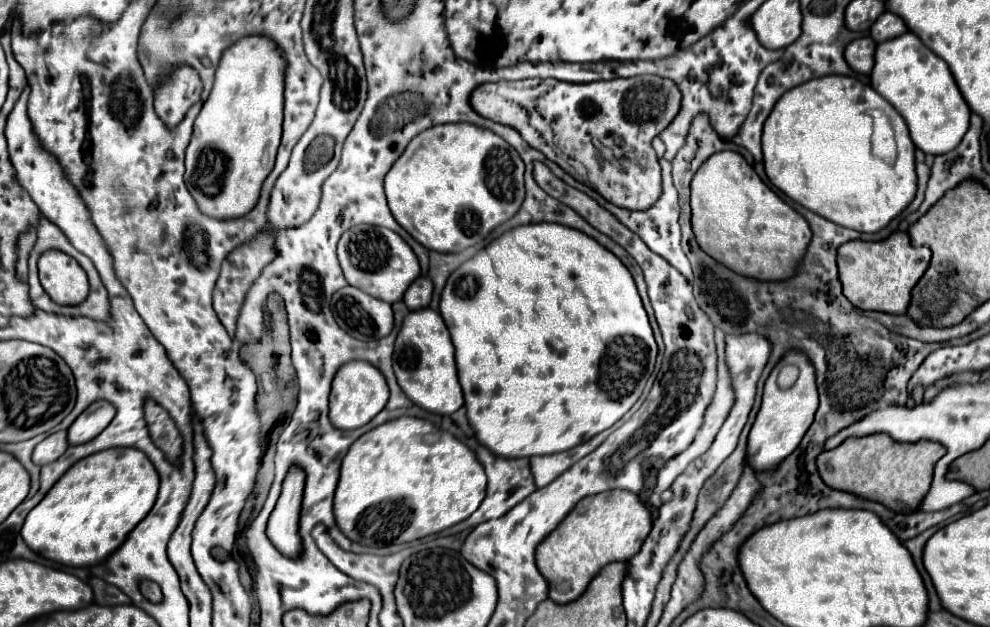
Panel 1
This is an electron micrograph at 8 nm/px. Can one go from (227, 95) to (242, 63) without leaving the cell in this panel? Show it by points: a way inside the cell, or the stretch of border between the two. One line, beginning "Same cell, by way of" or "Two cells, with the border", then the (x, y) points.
Same cell, by way of (230, 77)

